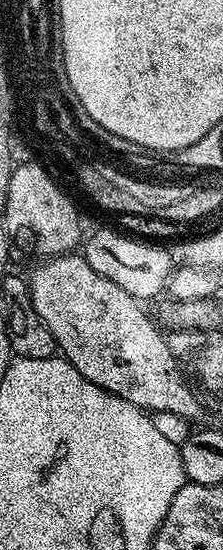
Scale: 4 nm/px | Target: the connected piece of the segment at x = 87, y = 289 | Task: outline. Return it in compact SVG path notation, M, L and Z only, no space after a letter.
M84 254L54 255L38 263L41 264L27 275L35 313L39 313L43 325L47 325L47 329L52 333L60 354L69 360L72 367L79 369L82 377L113 395L123 397L123 401L131 401L131 405L140 407L143 411L170 411L181 419L202 417L203 410L198 393L185 384L185 379L181 376L182 364L168 348L162 328L156 322L153 324L148 313L141 308L144 307L142 300L127 293L127 289L119 289L115 281L99 277L99 273L91 269Z

